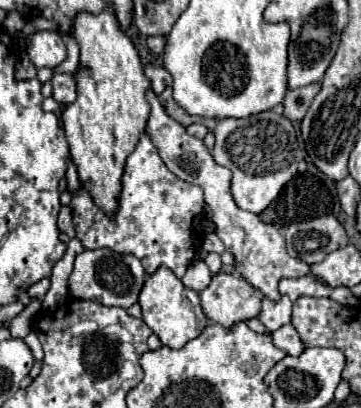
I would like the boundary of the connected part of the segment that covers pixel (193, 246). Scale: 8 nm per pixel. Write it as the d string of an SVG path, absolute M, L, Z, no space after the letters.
M147 133L141 137L137 149L127 157L119 209L113 219L93 203L85 189L79 189L71 199L75 231L85 249L107 247L115 253L131 253L141 261L147 275L155 273L159 267L169 267L177 277L183 277L201 247L203 231L199 215L203 207L205 201L201 187L173 175L161 161Z

